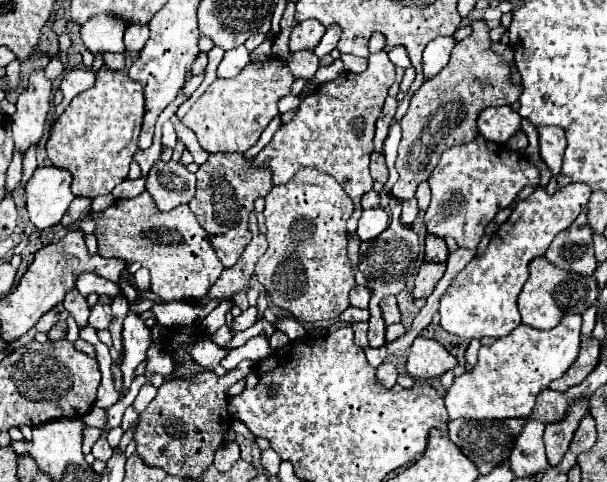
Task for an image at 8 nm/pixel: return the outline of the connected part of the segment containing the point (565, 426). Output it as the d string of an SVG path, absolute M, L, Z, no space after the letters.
M577 402L571 406L569 416L565 420L545 426L543 438L545 438L545 448L547 448L547 460L551 466L557 466L563 454L569 450L571 438L585 414L587 414L587 402Z

